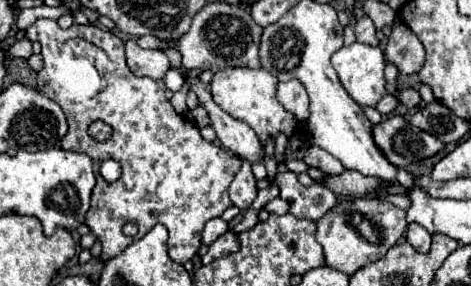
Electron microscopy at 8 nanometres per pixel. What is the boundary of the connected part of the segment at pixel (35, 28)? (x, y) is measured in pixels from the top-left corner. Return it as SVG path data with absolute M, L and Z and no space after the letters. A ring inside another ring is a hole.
M38 19L38 21L34 21L34 23L26 29L26 35L28 35L28 39L36 39L36 41L42 43L44 71L38 73L38 91L44 93L46 97L54 99L54 101L62 107L62 111L64 111L64 115L66 115L66 121L68 121L68 133L66 133L66 137L62 139L62 149L66 149L66 151L82 151L82 153L90 155L90 159L92 159L92 163L94 163L94 173L96 173L96 181L98 181L98 183L96 183L96 187L94 187L94 191L92 191L92 207L90 207L90 211L88 211L86 225L88 225L90 231L102 241L100 259L102 259L102 261L108 261L108 259L116 257L118 253L122 253L122 251L134 241L132 237L122 235L122 227L124 227L126 223L134 221L134 223L138 223L138 235L136 235L136 239L140 239L142 235L146 235L154 223L162 223L162 225L168 229L168 233L170 233L170 237L168 237L168 253L170 253L170 257L172 257L176 263L186 263L186 261L190 261L190 259L196 255L198 247L202 245L202 229L204 229L204 225L206 225L210 219L220 217L220 215L232 205L232 201L230 201L230 197L228 197L228 185L232 183L234 175L236 175L238 169L240 169L240 159L238 159L236 155L230 155L228 151L216 147L214 143L204 141L204 139L200 137L198 127L192 125L186 117L178 115L178 113L172 109L172 105L170 105L170 101L164 97L164 91L160 89L158 81L150 79L150 77L136 77L134 73L130 73L130 69L126 67L126 59L124 59L124 43L122 43L114 33L102 31L102 29L94 27L94 25L72 25L70 29L60 29L58 23L56 23L54 19ZM98 119L104 121L104 123L108 123L108 125L114 129L112 137L110 137L108 141L102 141L102 143L100 143L100 141L94 141L94 139L88 135L88 127L90 127L94 121L98 121ZM106 159L116 159L116 161L120 161L120 165L122 165L122 177L120 177L116 183L104 181L102 175L100 175L100 171L98 171L98 167L100 167Z

